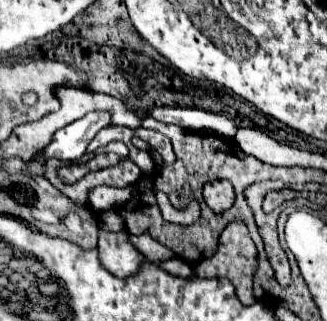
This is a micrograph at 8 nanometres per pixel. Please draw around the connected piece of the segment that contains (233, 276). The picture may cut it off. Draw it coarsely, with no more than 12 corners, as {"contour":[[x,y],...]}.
{"contour":[[229,224],[199,278],[227,278],[241,304],[251,292],[257,250],[245,224]]}

